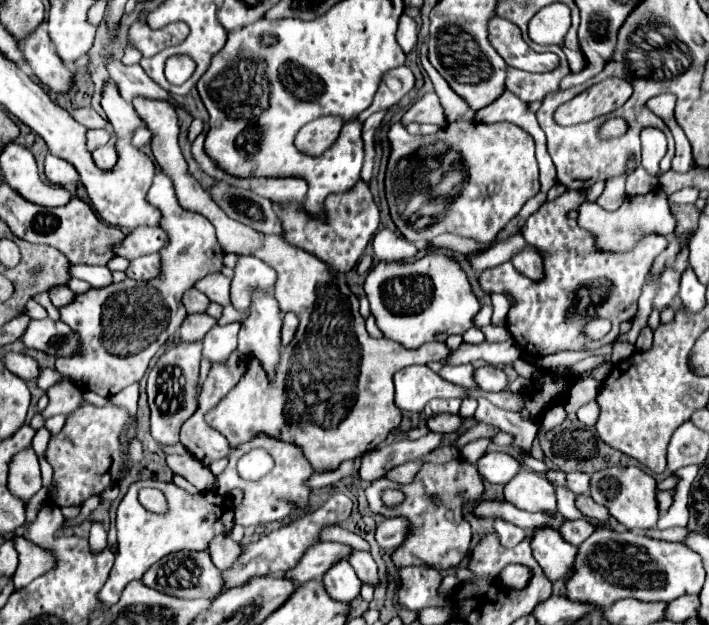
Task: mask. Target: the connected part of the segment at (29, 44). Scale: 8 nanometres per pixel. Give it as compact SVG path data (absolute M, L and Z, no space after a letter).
M40 24L36 32L30 32L24 38L24 56L32 72L50 90L66 92L74 82L74 74L64 66L60 56L56 56L56 50L52 48L52 42L44 24Z

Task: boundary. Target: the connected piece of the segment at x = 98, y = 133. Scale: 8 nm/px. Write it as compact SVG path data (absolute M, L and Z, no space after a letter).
M88 130L86 138L88 138L88 148L96 150L96 148L108 144L110 138L112 138L112 134L110 134L110 130Z

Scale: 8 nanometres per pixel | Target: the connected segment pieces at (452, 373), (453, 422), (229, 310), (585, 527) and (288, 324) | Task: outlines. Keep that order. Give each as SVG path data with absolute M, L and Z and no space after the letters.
M464 364L464 366L444 366L440 376L448 382L454 382L458 386L464 388L478 388L478 384L474 382L474 366L472 364Z
M456 414L432 416L426 424L432 432L440 432L440 434L460 434L462 432L462 418Z
M232 304L226 306L223 310L222 316L218 320L219 325L228 324L234 321L244 322L250 314L250 309L246 311L236 310Z
M566 520L564 526L558 528L558 532L568 544L580 546L594 532L594 526L586 520Z
M288 312L284 316L284 326L282 326L282 346L288 346L292 342L296 328L298 328L298 316L294 312Z

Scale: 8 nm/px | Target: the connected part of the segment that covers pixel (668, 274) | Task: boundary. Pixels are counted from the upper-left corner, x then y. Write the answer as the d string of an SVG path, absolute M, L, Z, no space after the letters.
M682 250L674 262L672 268L666 268L660 276L660 292L658 296L654 298L654 308L656 310L664 310L668 306L672 306L672 300L674 296L678 294L678 288L680 288L680 278L682 278L682 272L688 268L688 250Z

